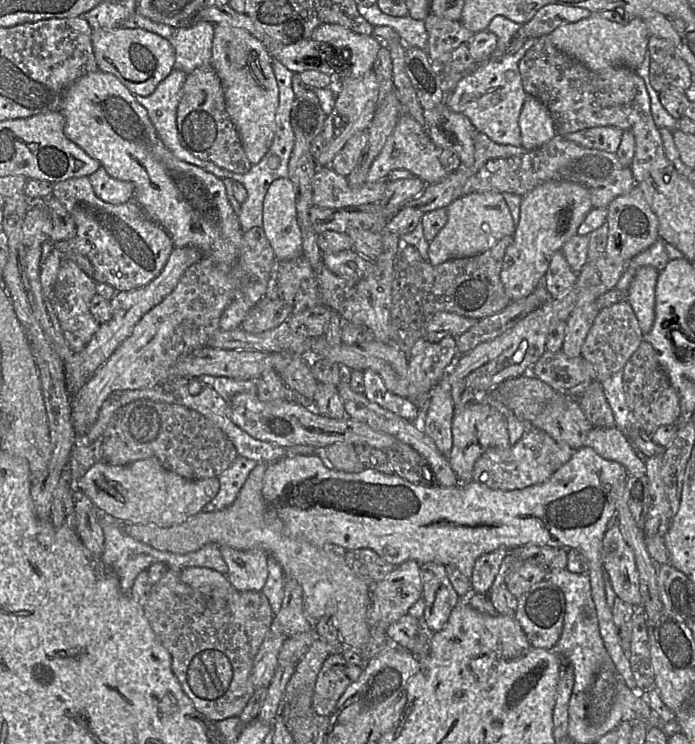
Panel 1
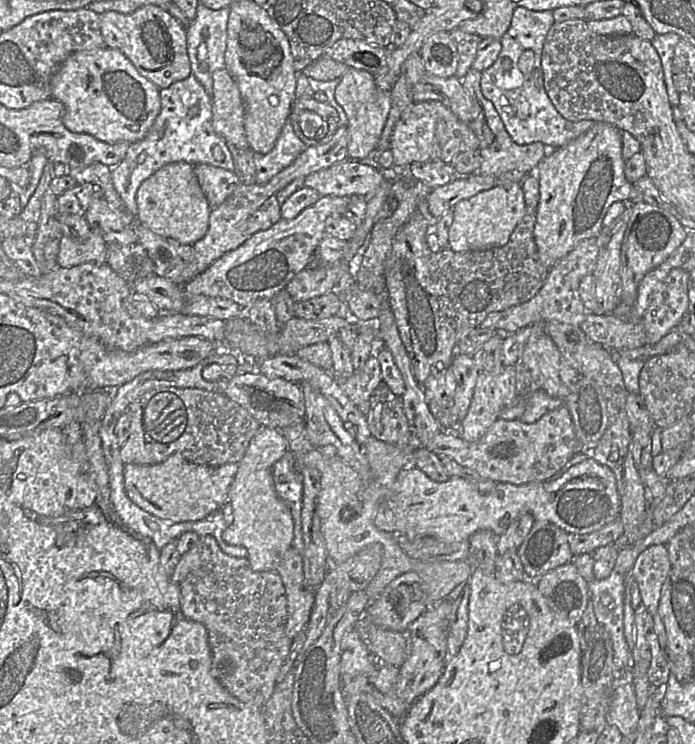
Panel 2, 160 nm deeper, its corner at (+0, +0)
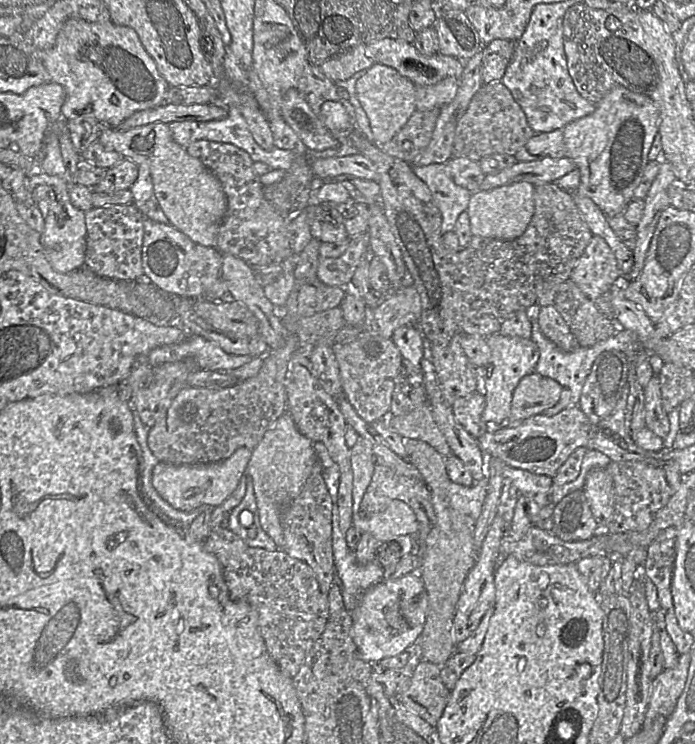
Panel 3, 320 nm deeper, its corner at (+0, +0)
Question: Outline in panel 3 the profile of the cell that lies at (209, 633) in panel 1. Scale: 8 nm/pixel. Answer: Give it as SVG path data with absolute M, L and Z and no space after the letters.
M221 525L212 530L203 547L221 563L229 599L246 601L257 610L259 630L269 655L286 676L293 678L327 626L329 589L335 584L323 579L319 581L306 562L290 556L283 549L251 547Z

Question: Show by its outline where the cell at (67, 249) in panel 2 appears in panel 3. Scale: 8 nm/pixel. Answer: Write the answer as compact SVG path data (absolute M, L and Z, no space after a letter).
M134 204L93 207L85 214L85 268L114 280L144 279L142 245L145 216Z

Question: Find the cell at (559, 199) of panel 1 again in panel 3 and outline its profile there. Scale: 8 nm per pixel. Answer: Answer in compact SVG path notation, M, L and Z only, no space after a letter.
M624 87L610 90L593 113L563 128L564 156L575 162L580 173L574 194L589 197L607 218L622 213L641 181L658 129L659 111L649 97Z

